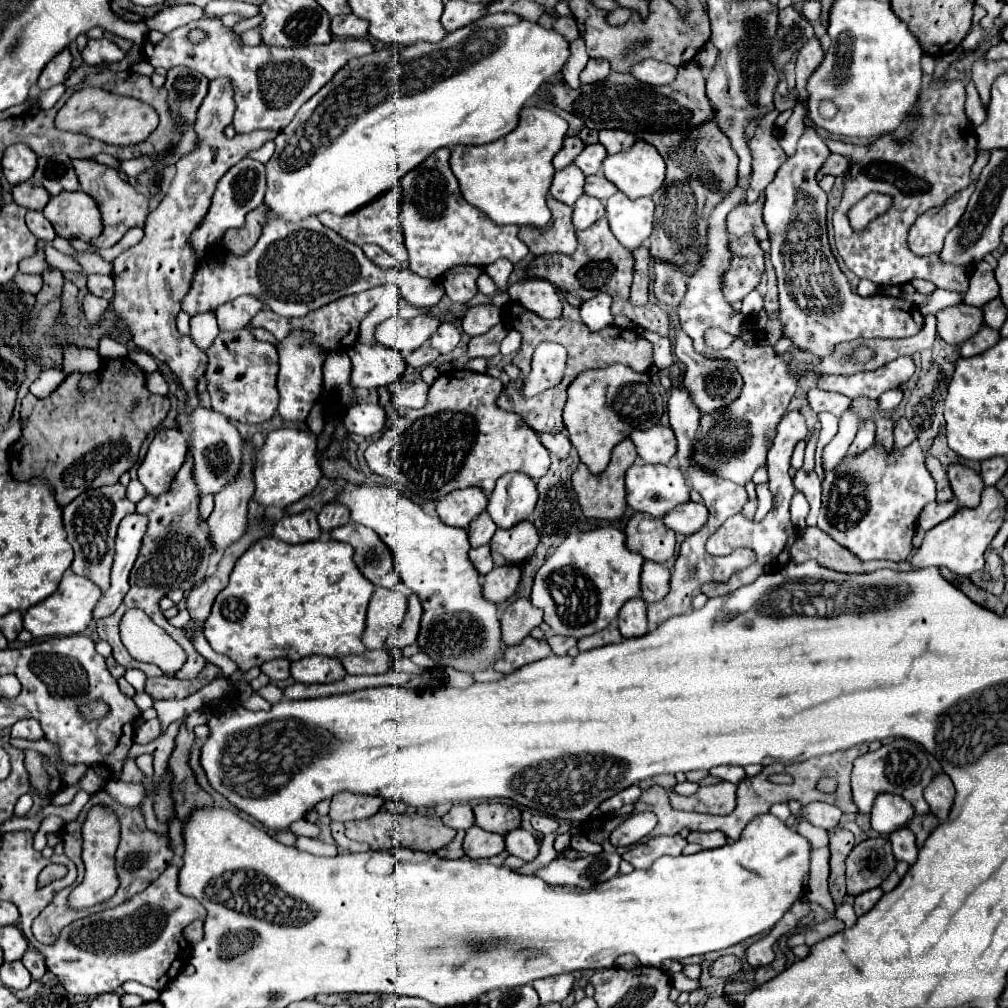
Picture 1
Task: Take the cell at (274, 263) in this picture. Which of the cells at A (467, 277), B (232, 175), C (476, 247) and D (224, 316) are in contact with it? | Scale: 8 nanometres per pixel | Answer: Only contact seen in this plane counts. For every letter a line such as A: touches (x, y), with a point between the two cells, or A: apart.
A: touches (443, 286)
B: touches (207, 251)
C: touches (424, 276)
D: touches (239, 296)

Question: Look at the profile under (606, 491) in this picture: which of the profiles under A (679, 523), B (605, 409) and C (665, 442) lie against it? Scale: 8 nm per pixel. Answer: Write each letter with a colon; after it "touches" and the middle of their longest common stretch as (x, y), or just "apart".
A: apart
B: touches (608, 463)
C: touches (635, 448)

